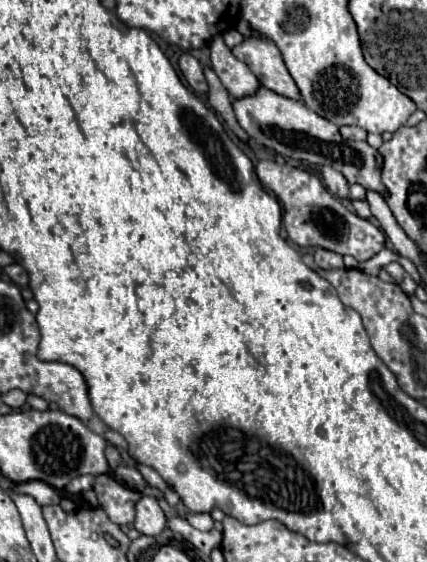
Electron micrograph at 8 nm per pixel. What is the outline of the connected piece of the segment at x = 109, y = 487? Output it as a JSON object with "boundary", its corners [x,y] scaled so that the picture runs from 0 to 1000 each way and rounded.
{"boundary":[[[239,842],[220,852],[220,877],[258,927],[267,927],[272,934],[309,934],[309,899],[319,895],[319,884],[328,884],[323,874],[309,874],[295,863],[276,859],[258,842]]]}

